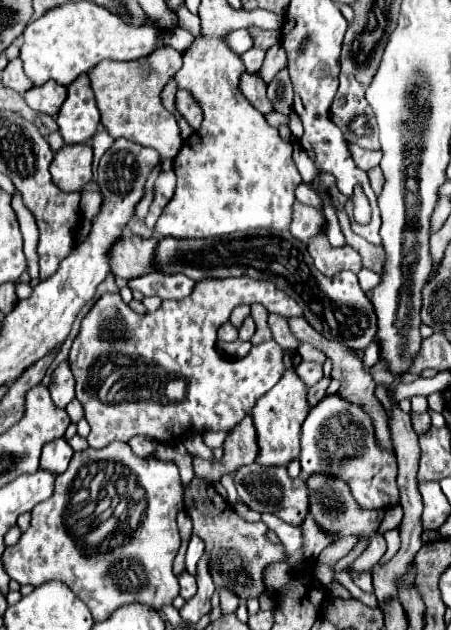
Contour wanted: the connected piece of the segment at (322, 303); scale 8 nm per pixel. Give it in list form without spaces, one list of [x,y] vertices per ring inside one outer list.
[[[255,229],[205,241],[177,241],[173,237],[165,237],[157,245],[155,263],[165,275],[183,273],[193,281],[209,277],[251,277],[257,281],[273,281],[277,289],[285,291],[299,303],[303,317],[313,329],[317,329],[317,333],[349,349],[363,351],[377,337],[377,315],[373,303],[359,287],[357,275],[349,271],[341,271],[333,277],[323,275],[313,265],[307,247],[289,231],[277,233]]]

